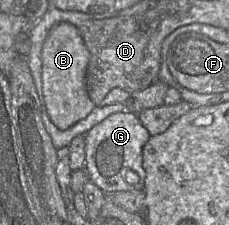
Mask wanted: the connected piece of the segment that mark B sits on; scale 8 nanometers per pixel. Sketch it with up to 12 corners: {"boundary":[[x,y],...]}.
{"boundary":[[56,24],[41,53],[46,111],[62,131],[96,105],[78,28]]}

